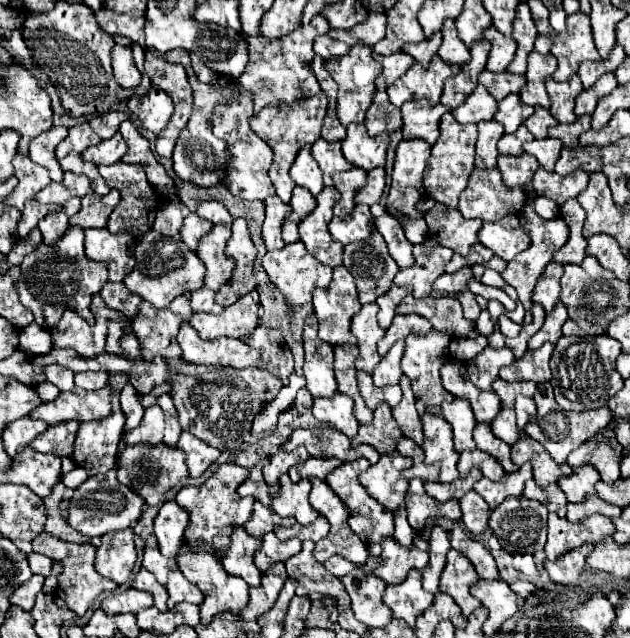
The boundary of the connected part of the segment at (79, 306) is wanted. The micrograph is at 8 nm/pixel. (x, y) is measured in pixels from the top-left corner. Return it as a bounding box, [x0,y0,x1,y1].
[16,226,108,328]

